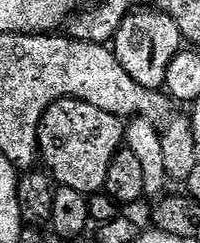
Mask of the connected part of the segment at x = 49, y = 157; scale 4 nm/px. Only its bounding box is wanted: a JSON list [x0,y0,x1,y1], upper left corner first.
[38,99,125,195]

